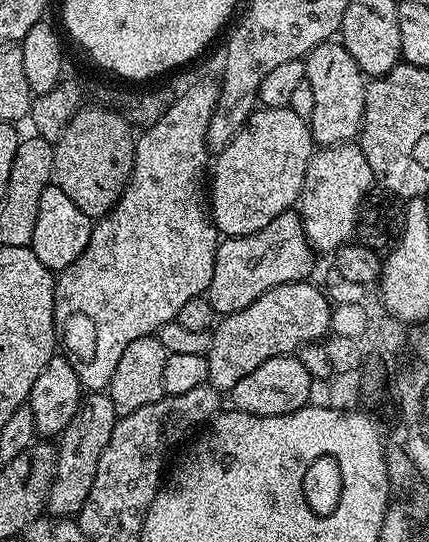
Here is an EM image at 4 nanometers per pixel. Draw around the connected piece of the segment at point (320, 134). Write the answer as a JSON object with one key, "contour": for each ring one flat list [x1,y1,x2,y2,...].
{"contour":[[336,39,324,40,319,46,312,48,304,61,304,83,309,84,311,94,315,94,315,110,311,110,307,117,314,141,321,146,356,141,365,109,365,73,361,71,355,58,351,58,345,45]]}

